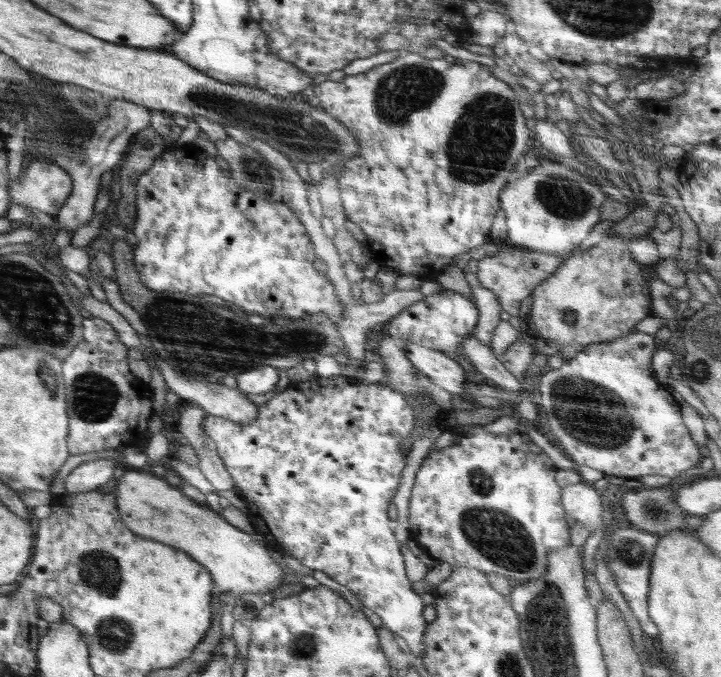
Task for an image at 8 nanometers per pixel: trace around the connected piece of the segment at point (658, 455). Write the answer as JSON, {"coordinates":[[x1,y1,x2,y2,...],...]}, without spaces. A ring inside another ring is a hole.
{"coordinates":[[635,331,628,335,624,335,623,338,616,339,611,343,594,343,583,352,580,352,574,356,570,361,563,364,558,370,545,369,541,376,533,383,532,387,538,393,537,400,541,409,546,412,548,416,548,426,553,435,553,439,559,442,559,446,566,452,569,460,573,460,576,464,584,464,584,466,601,471,604,475,623,477,625,479,637,479,639,477,647,477,648,475,660,475,670,478,682,474,696,466,701,460,701,454,698,454,699,447,694,442,694,439,690,436,688,428,686,428,683,421,681,408,679,402,676,402,673,394,670,394,668,390,664,390,658,381,652,374,653,368,651,366,652,356,656,352,659,342,656,338,650,334,643,334,642,332]]}

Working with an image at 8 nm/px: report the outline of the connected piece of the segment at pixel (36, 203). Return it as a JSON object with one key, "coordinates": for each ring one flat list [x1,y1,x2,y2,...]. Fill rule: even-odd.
{"coordinates":[[38,159,32,161,26,169,23,169,17,180,10,184,10,199,14,203,25,208,36,208,42,212,59,212,72,192,72,178,66,169,62,169,56,163]]}

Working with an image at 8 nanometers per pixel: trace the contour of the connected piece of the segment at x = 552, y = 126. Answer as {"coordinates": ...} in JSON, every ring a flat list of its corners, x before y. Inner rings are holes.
{"coordinates":[[554,119,536,120,534,133,535,136,538,137,538,142,540,142,544,148,547,148,556,155,575,158,574,151,572,151,572,141,564,128]]}

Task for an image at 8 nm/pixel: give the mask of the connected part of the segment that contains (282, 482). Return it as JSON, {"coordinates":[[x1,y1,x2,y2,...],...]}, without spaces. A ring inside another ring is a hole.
{"coordinates":[[313,376,307,382,300,382,288,386,284,391,277,394,266,404,257,406,258,417,248,423,238,423,226,417,206,414,203,422,204,432,217,445,217,453,226,464,229,476,234,480,234,486,238,494,246,504,246,515,255,526,255,532,263,536,270,544,281,550,282,553,290,554,298,562,314,570,322,570,336,582,346,586,353,592,363,606,373,610,380,619,382,625,392,633,399,634,410,648,410,656,420,657,424,655,424,629,428,622,423,618,424,603,420,595,414,592,412,583,408,580,405,572,405,564,399,542,394,538,393,523,388,518,387,510,393,500,400,484,402,470,406,466,406,454,400,451,400,444,408,440,416,426,415,410,407,403,405,396,394,391,390,385,384,383,361,383,357,379,347,379,342,376]]}

